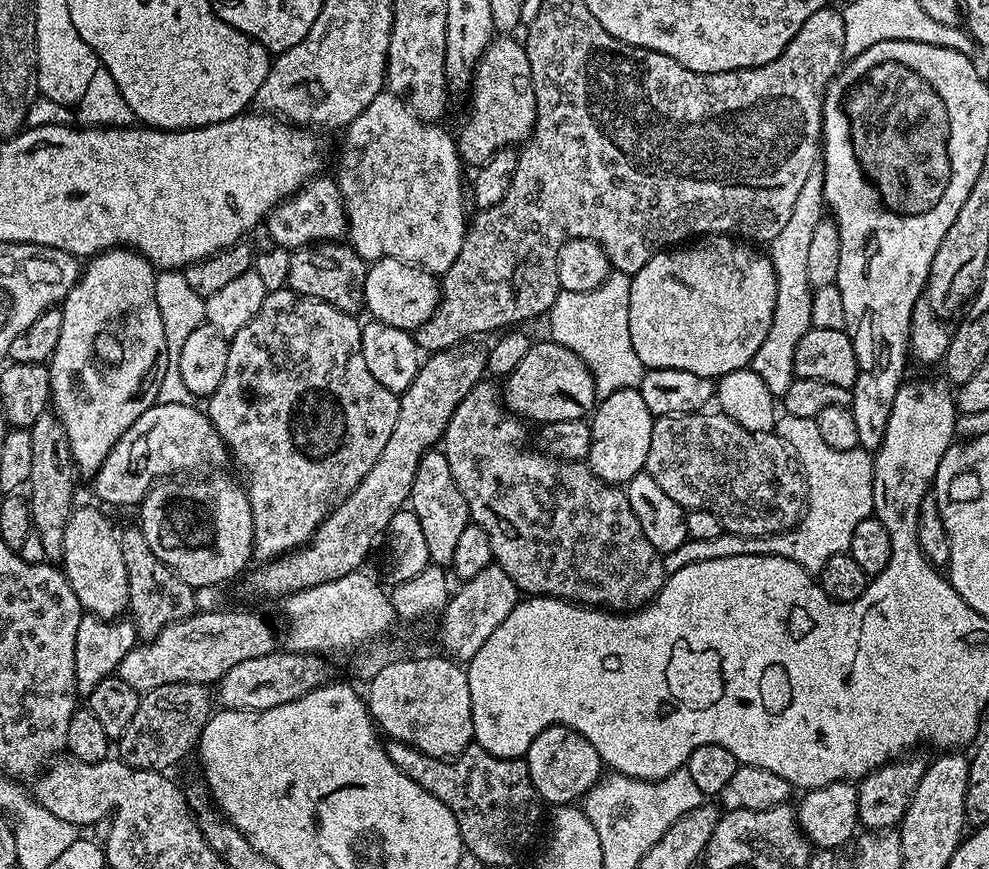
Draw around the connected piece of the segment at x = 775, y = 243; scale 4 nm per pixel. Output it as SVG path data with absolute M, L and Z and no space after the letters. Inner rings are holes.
M821 158L810 166L809 177L805 179L801 193L792 198L794 209L789 221L786 222L785 229L768 244L770 248L768 255L775 268L778 294L775 295L775 312L770 334L767 335L766 341L759 348L750 366L775 396L782 396L796 378L793 370L794 352L797 350L797 344L801 341L802 335L806 334L812 325L810 318L812 287L808 280L807 256L809 256L809 245L811 245L814 229L825 217L827 190L825 162Z

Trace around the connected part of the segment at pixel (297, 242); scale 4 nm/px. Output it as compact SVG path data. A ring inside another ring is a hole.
M317 175L308 181L303 188L296 191L295 196L283 200L277 207L272 209L266 217L266 228L268 224L268 232L272 235L271 243L273 245L295 250L297 248L307 248L309 246L319 245L321 242L340 242L345 239L346 233L349 231L348 211L344 209L344 199L340 193L340 188L336 185L335 179L331 175Z

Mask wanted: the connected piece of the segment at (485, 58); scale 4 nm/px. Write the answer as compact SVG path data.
M500 34L489 44L476 66L476 74L472 78L472 105L468 108L468 121L460 128L460 136L455 137L456 147L460 153L461 161L467 165L479 166L486 163L498 150L520 146L527 141L536 126L536 95L534 82L530 74L530 58L526 58L526 50L519 39L511 40L508 34Z

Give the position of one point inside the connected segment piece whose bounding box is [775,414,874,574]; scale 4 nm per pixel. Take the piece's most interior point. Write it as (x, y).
(840, 493)

